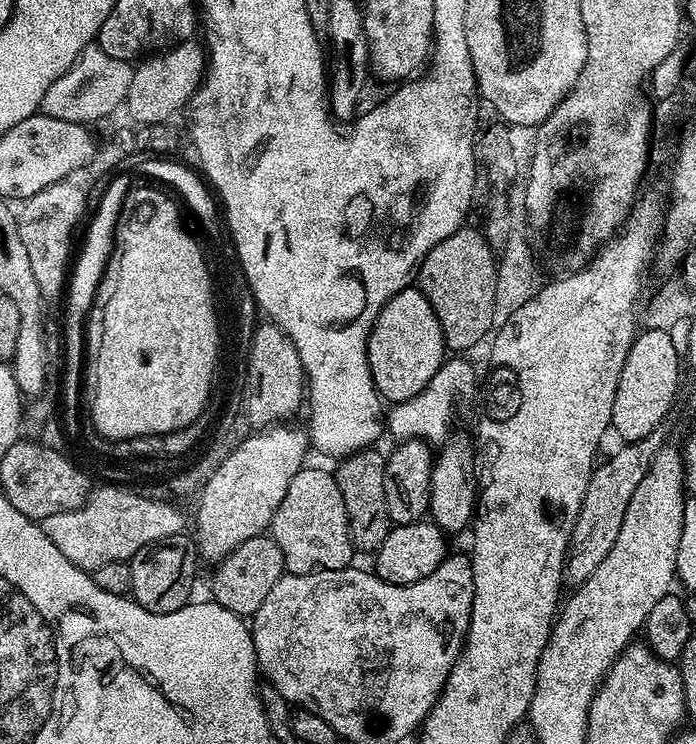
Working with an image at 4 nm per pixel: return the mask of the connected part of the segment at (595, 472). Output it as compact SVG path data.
M663 431L651 432L646 438L625 443L608 461L597 463L592 470L590 486L586 486L586 498L582 498L582 510L578 510L578 522L568 543L568 557L564 559L564 579L572 586L579 586L598 570L602 558L614 550L618 530L622 530L622 518L626 518L626 506L634 498L634 490L642 486L642 478L652 469L654 458L665 447Z

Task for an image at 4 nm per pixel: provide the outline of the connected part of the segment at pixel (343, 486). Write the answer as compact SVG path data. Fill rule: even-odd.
M364 449L356 452L352 456L345 457L339 464L339 470L335 471L336 481L339 482L339 489L342 490L342 498L346 503L346 512L348 514L348 529L352 545L357 551L375 553L380 548L382 542L388 537L389 530L394 526L389 518L389 506L386 505L386 488L385 488L385 455L376 452L377 449Z

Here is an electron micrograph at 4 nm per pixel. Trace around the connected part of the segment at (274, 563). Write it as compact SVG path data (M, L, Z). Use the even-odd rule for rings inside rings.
M268 534L246 538L246 542L238 545L229 556L219 561L215 568L211 599L241 618L251 618L256 615L258 606L266 602L270 590L274 590L274 586L286 572L282 550L278 550L278 546Z

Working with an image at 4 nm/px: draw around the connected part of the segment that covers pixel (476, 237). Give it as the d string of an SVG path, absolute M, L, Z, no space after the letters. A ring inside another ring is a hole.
M465 226L450 234L450 238L439 240L420 261L418 269L419 290L426 302L430 302L442 326L445 345L456 352L464 352L482 343L484 335L486 340L497 323L495 290L498 285L498 256L485 233L476 228Z

